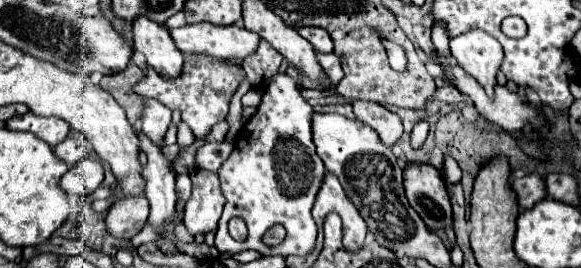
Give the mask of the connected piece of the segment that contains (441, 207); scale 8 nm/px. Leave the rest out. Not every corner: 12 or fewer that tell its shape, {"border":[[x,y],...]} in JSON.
{"border":[[405,167],[405,195],[427,229],[453,227],[441,173]]}

